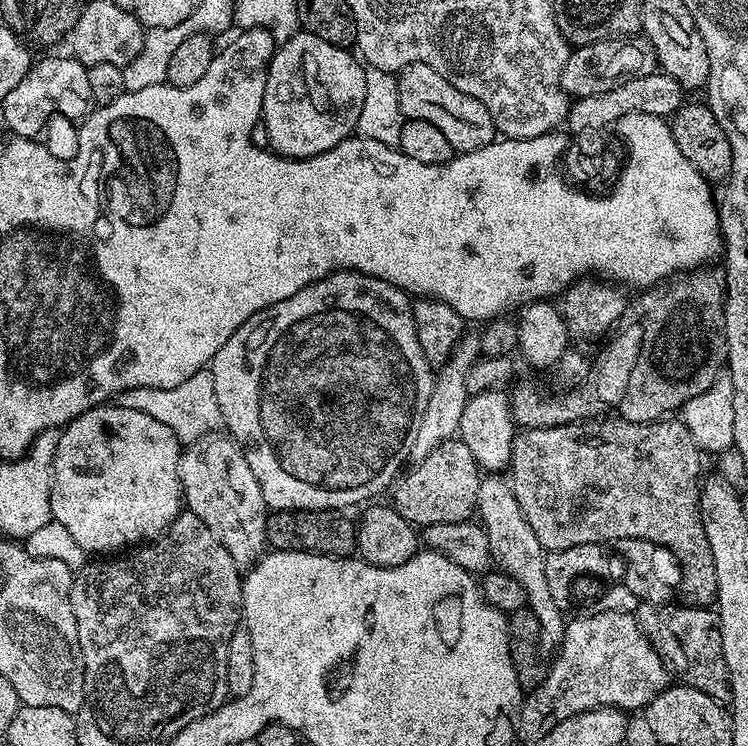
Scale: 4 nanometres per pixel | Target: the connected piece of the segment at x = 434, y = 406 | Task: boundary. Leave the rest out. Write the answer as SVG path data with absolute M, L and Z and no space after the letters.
M466 332L456 344L451 358L444 365L441 365L436 379L433 381L430 401L426 404L421 425L418 426L417 438L414 438L414 443L411 446L409 459L413 463L426 458L431 450L457 435L462 420L462 411L465 410L465 404L469 397L466 390L466 378L469 376L469 370L479 359L481 359L480 335L476 332L473 332L473 334Z

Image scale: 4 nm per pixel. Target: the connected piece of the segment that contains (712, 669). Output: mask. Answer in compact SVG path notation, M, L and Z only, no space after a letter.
M672 602L663 606L641 603L634 613L640 629L679 683L702 690L702 694L715 700L731 701L732 680L728 677L717 613L704 606L675 608L674 605Z

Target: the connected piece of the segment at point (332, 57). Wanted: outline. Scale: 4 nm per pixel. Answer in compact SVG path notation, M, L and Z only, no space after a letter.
M303 30L275 49L262 97L264 132L272 143L271 151L285 158L308 160L355 133L362 102L366 102L366 74L364 64L352 54Z

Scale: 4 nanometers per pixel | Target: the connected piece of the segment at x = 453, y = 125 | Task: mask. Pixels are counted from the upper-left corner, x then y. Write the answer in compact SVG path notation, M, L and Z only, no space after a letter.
M414 62L400 69L396 76L398 86L398 102L402 106L402 114L410 120L430 122L430 126L438 126L457 153L473 152L497 139L494 118L490 118L490 110L478 102L478 98L470 98L470 94L462 94L438 70L431 66L422 66L422 62Z

